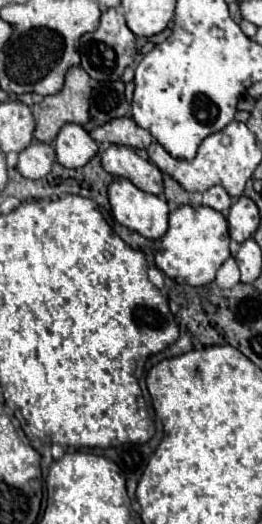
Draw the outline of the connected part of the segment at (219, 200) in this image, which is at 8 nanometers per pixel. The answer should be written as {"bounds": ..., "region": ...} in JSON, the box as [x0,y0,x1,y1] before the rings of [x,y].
{"bounds":[203,185,231,213],"region":[[[217,185],[217,187],[211,187],[211,189],[207,189],[203,193],[203,205],[205,207],[211,207],[215,211],[225,213],[231,207],[231,197],[229,197],[229,193],[223,187]]]}

